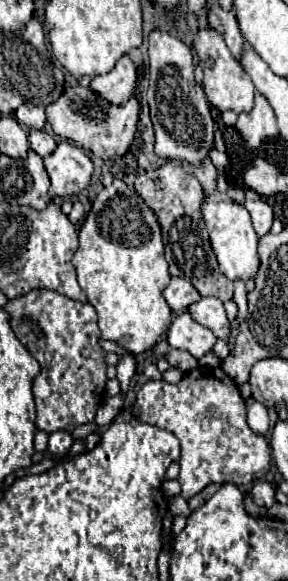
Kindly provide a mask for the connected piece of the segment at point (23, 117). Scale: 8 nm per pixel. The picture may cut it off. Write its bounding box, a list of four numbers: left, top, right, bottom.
[16,105,46,129]

